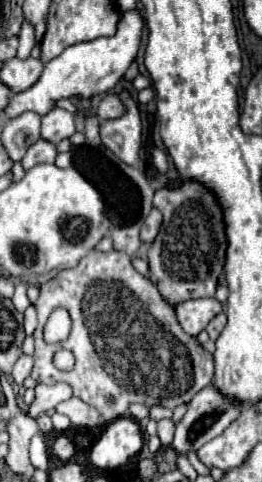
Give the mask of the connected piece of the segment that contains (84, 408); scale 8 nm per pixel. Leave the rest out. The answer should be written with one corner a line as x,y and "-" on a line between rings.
71,397
63,403
59,403
55,407
59,413
67,415
71,419
73,427
97,427
97,425
105,425
103,417
99,417
99,411
87,403
83,403
77,397

